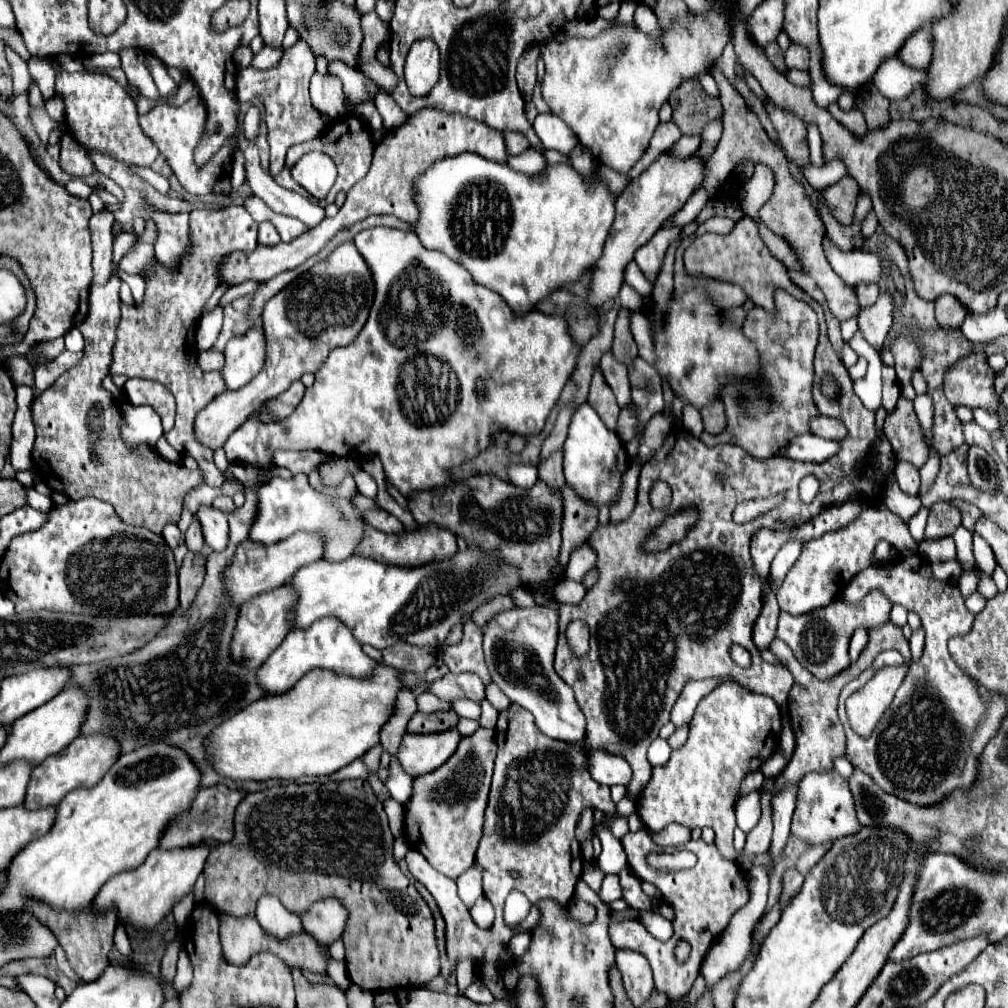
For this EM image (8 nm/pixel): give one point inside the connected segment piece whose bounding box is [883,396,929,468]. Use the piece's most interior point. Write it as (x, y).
(901, 427)

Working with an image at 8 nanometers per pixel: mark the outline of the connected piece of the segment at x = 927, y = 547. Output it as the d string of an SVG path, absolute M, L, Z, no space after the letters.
M951 536L939 540L923 540L919 544L919 556L923 556L929 562L955 560L955 542Z

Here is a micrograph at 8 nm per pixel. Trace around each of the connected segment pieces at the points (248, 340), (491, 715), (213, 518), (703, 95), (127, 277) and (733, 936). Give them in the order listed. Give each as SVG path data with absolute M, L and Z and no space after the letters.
M259 326L247 330L243 336L229 340L225 348L225 366L221 370L225 388L229 392L251 382L265 364L265 336Z
M485 700L483 704L481 704L481 718L479 718L479 726L481 728L495 728L495 724L497 724L497 710Z
M201 506L197 512L197 518L201 520L201 526L203 526L205 544L215 552L223 552L229 544L227 516L213 506Z
M689 80L669 96L669 104L673 108L673 120L681 128L683 134L693 136L701 134L705 124L713 118L721 116L719 98L709 96L699 80Z
M112 265L112 269L123 279L124 282L128 283L133 299L136 304L141 304L143 301L145 282L139 275L128 274L121 270L118 265Z
M755 866L751 872L749 872L749 878L747 878L747 886L749 886L749 902L733 914L729 926L723 930L723 934L711 944L711 948L707 950L705 954L705 960L703 960L703 966L701 966L701 974L705 976L707 980L707 986L715 986L727 972L739 968L739 964L747 958L749 954L749 946L751 946L751 932L753 932L753 926L757 924L757 920L761 918L763 910L765 910L765 904L767 904L767 892L769 892L769 874L763 866Z

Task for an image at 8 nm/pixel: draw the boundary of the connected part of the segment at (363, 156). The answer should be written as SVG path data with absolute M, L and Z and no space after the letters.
M345 122L345 124L349 124L349 132L345 132L335 144L323 144L319 148L333 158L339 170L339 176L327 198L316 200L311 197L311 200L319 206L327 206L335 202L337 192L349 192L351 186L369 172L369 164L373 158L373 148L375 148L371 132L361 122Z

